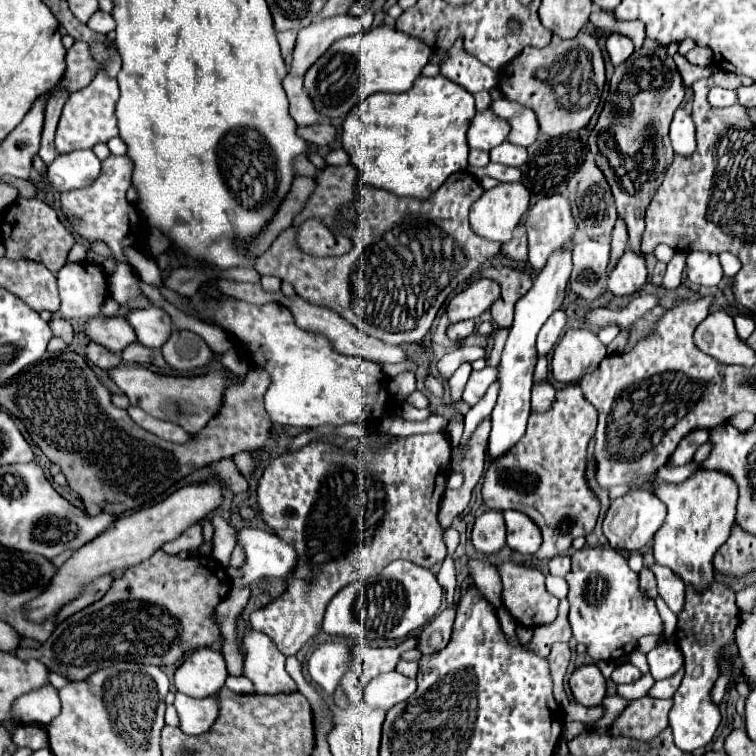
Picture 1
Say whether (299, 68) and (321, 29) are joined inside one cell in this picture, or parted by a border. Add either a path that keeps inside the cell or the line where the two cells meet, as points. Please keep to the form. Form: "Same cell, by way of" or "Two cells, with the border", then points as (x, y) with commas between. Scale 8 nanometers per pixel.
Same cell, by way of (300, 58)

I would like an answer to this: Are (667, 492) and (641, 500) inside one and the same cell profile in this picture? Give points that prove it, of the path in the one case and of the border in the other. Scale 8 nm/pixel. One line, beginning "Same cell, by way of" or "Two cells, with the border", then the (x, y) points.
Two cells, with the border (649, 488), (650, 492), (653, 492), (665, 504), (666, 507), (666, 517), (664, 523), (660, 526), (659, 531), (655, 533), (654, 540), (652, 543)

